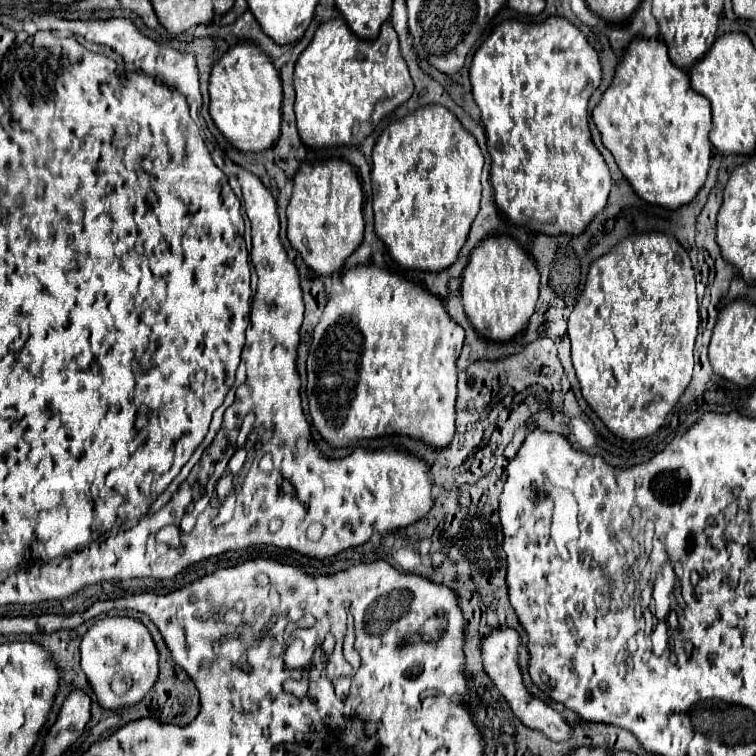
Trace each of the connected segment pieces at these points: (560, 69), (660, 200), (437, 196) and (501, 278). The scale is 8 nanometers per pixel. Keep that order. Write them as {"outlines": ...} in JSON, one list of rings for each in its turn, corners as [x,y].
{"outlines":[[[[547,18],[541,24],[525,24],[519,20],[507,20],[499,24],[491,36],[481,44],[481,48],[475,52],[473,62],[471,62],[471,84],[473,84],[473,98],[481,110],[481,122],[487,132],[487,148],[491,154],[491,184],[493,184],[493,198],[497,208],[517,226],[525,226],[533,232],[543,232],[547,236],[559,236],[559,234],[571,234],[577,236],[581,234],[589,222],[605,208],[609,188],[611,188],[611,176],[609,168],[605,166],[605,160],[601,158],[599,150],[591,142],[589,126],[587,126],[587,106],[591,94],[599,88],[601,84],[601,62],[595,52],[595,48],[587,42],[583,32],[571,24],[567,18]]],[[[635,38],[629,44],[621,64],[617,66],[613,84],[603,94],[599,106],[593,110],[593,120],[597,130],[601,132],[605,148],[613,154],[619,170],[623,172],[631,188],[645,202],[677,210],[689,204],[703,188],[713,152],[709,142],[709,130],[712,128],[709,100],[691,90],[687,72],[671,62],[665,42]]],[[[423,106],[383,130],[373,148],[373,212],[375,232],[387,244],[391,258],[413,270],[441,272],[449,268],[469,236],[481,200],[483,154],[477,140],[443,106]]],[[[509,236],[485,238],[485,242],[481,242],[481,246],[471,254],[461,276],[459,294],[465,314],[475,330],[487,340],[507,342],[525,328],[535,312],[539,296],[539,272],[535,260]]]]}

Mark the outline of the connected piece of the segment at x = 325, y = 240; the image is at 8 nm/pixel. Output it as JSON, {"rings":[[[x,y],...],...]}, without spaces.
{"rings":[[[345,160],[303,164],[293,178],[287,224],[287,238],[307,266],[319,276],[339,272],[363,240],[363,190],[355,168]]]}

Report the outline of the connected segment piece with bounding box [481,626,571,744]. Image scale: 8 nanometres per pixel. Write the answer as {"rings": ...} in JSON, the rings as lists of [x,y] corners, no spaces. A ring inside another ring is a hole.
{"rings":[[[499,626],[499,628],[491,628],[491,632],[481,640],[481,654],[483,654],[483,666],[485,672],[489,674],[489,678],[493,680],[493,684],[497,686],[497,690],[501,692],[501,696],[507,700],[509,708],[513,710],[513,714],[529,728],[541,730],[547,738],[551,738],[553,742],[563,744],[565,740],[571,738],[571,726],[567,722],[563,722],[561,714],[555,712],[551,706],[547,706],[543,700],[535,698],[529,694],[529,690],[523,686],[521,682],[521,672],[517,666],[517,646],[521,644],[519,634],[509,628],[509,626]]]}

